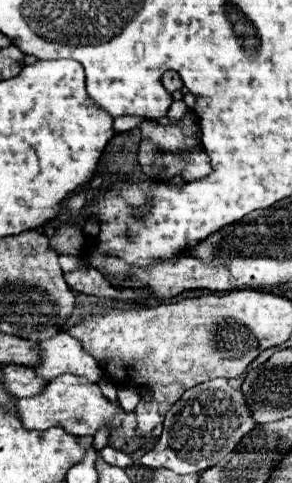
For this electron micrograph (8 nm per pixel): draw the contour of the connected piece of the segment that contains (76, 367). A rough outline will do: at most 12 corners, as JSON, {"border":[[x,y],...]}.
{"border":[[68,331],[40,341],[44,379],[74,373],[100,381],[104,371]]}

